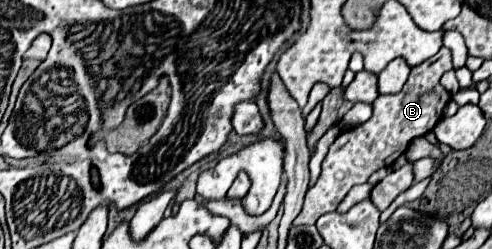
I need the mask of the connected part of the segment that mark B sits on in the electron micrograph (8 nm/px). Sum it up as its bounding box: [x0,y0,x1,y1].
[295,48,453,224]

